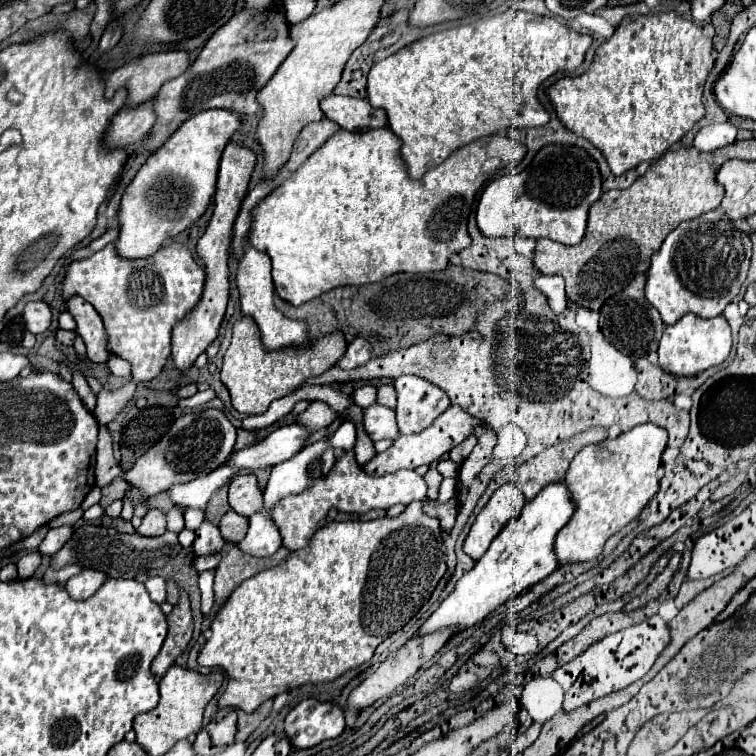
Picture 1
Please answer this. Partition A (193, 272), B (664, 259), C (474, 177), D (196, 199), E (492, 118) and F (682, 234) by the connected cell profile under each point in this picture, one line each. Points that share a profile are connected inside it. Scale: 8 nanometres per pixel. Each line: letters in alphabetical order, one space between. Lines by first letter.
A
B F
C
D
E

